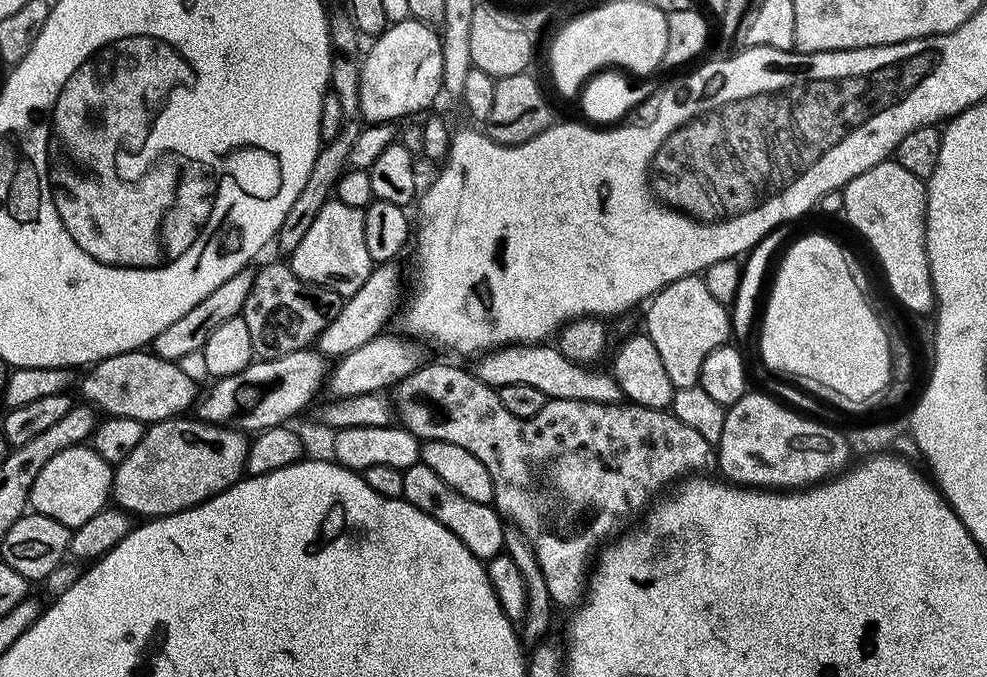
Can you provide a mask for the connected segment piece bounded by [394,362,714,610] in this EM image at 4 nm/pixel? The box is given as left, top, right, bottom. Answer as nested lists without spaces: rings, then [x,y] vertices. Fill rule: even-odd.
[[[421,363],[419,368],[395,385],[395,392],[395,415],[398,420],[400,416],[399,423],[410,434],[422,442],[454,442],[454,446],[470,450],[470,454],[474,454],[474,458],[490,470],[490,482],[494,486],[492,504],[515,531],[521,532],[532,543],[553,605],[560,607],[561,604],[567,610],[575,609],[583,601],[590,579],[590,561],[605,541],[615,537],[631,516],[638,515],[640,511],[643,513],[665,490],[693,474],[703,473],[708,470],[704,468],[714,464],[714,445],[706,442],[706,438],[702,438],[702,434],[696,433],[691,426],[686,426],[686,422],[678,422],[670,410],[647,408],[631,402],[599,404],[566,400],[562,404],[563,484],[556,469],[556,424],[552,421],[551,411],[540,412],[529,420],[514,418],[514,414],[502,406],[497,389],[481,380],[475,371],[467,372],[456,364]]]

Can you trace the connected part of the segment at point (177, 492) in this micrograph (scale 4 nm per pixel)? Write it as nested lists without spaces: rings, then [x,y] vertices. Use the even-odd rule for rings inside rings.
[[[173,418],[157,424],[149,424],[142,434],[142,442],[126,454],[124,461],[115,465],[112,474],[111,503],[123,512],[139,518],[173,516],[196,504],[206,502],[237,484],[246,472],[249,437],[245,433],[223,424],[208,424],[205,420]]]

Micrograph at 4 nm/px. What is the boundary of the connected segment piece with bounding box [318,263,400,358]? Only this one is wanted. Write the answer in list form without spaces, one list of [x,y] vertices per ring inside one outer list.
[[[395,263],[375,265],[362,290],[344,300],[342,310],[338,310],[338,318],[334,318],[334,322],[330,322],[330,326],[326,326],[320,335],[318,350],[324,357],[339,358],[350,354],[387,329],[384,327],[395,314],[396,303],[400,300],[400,272],[396,267]]]

